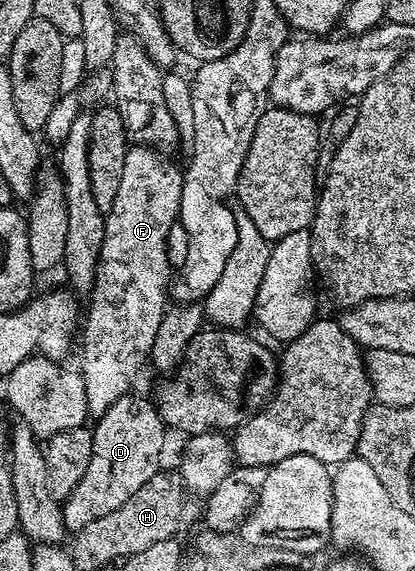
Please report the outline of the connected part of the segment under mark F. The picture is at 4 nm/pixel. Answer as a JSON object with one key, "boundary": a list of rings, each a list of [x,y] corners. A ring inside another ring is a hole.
{"boundary":[[[135,145],[130,148],[125,157],[125,169],[121,172],[121,185],[117,188],[117,198],[113,200],[113,205],[105,212],[105,241],[101,241],[101,253],[97,261],[97,277],[95,278],[95,286],[89,292],[91,304],[86,304],[85,318],[81,323],[81,339],[83,335],[83,367],[81,366],[81,374],[85,383],[85,394],[88,402],[88,416],[98,417],[105,413],[105,409],[109,409],[109,405],[113,405],[113,401],[117,401],[123,395],[128,394],[132,390],[131,382],[139,375],[139,370],[148,362],[151,350],[153,349],[153,341],[157,336],[157,329],[160,328],[164,312],[169,307],[167,301],[167,282],[171,279],[171,259],[167,256],[167,238],[171,235],[171,230],[176,230],[177,220],[179,217],[179,206],[181,205],[181,189],[183,188],[183,171],[175,163],[170,163],[170,158],[164,157],[152,148],[142,145]]]}

